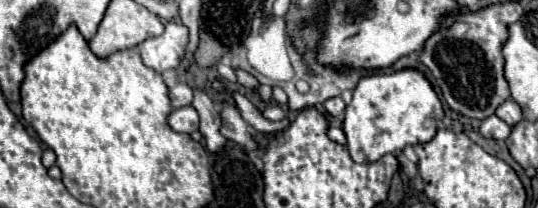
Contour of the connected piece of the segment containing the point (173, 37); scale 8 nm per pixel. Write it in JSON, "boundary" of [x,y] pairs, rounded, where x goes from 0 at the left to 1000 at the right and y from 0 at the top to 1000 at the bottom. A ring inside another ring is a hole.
{"boundary":[[[310,106],[307,154],[299,173],[273,183],[270,202],[262,202],[255,221],[255,240],[258,240],[270,317],[303,356],[307,337],[333,317],[333,279],[344,250],[348,173],[351,173],[351,154],[340,115]]]}

